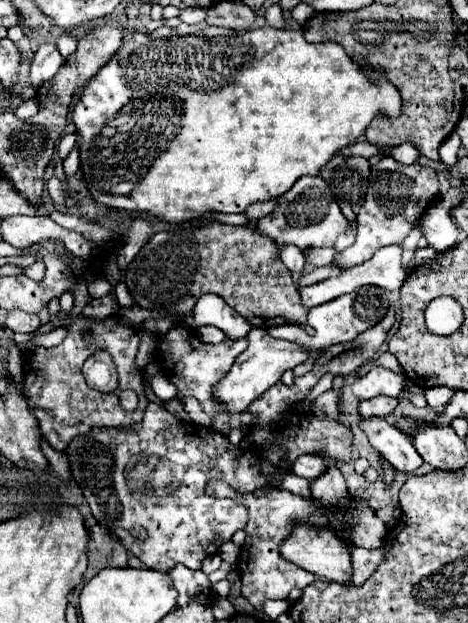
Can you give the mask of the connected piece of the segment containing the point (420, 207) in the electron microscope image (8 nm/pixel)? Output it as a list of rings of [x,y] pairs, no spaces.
[[[383,157],[371,169],[367,197],[355,219],[357,223],[355,243],[343,253],[337,253],[333,257],[333,265],[341,269],[349,269],[371,259],[377,249],[385,245],[401,243],[417,227],[419,217],[423,215],[423,211],[429,207],[429,203],[437,193],[439,193],[439,183],[437,183],[435,169],[419,163],[403,165],[403,163],[397,163],[393,157]]]

